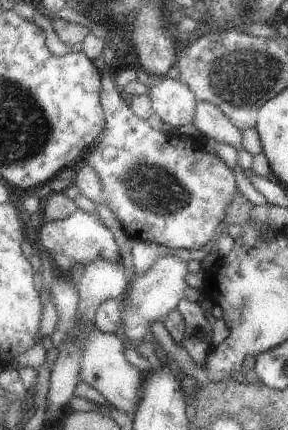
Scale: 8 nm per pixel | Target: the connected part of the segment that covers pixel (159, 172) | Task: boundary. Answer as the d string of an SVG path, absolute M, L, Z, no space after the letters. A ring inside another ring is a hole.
M109 72L102 79L100 94L106 114L106 127L95 149L89 153L87 164L99 176L105 206L130 238L145 238L169 249L201 249L220 229L224 209L233 193L237 192L232 169L213 154L207 154L201 149L193 150L189 141L155 130L145 120L133 115Z

